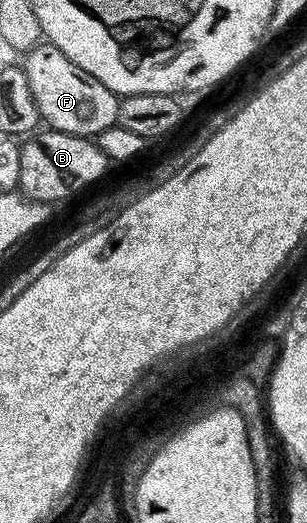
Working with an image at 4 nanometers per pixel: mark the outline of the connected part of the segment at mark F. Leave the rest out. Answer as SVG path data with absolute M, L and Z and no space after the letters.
M41 42L34 46L23 60L26 79L33 93L34 103L42 121L52 130L65 132L71 135L83 137L96 137L105 128L118 123L120 99L111 89L106 88L93 76L89 76L83 69L78 68L60 49L48 42Z

